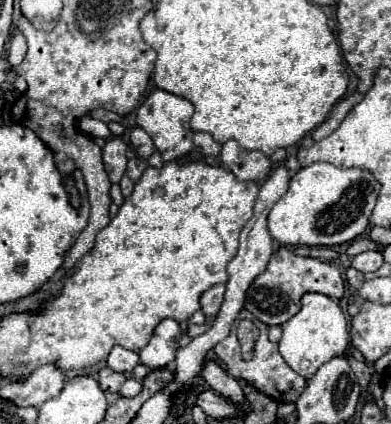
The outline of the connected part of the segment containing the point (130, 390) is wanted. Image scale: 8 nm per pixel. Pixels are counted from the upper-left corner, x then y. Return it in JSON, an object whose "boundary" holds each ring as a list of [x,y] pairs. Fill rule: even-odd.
{"boundary":[[[127,379],[125,383],[123,383],[123,387],[121,387],[121,395],[123,397],[135,397],[137,393],[141,391],[141,381],[137,381],[137,379]]]}

